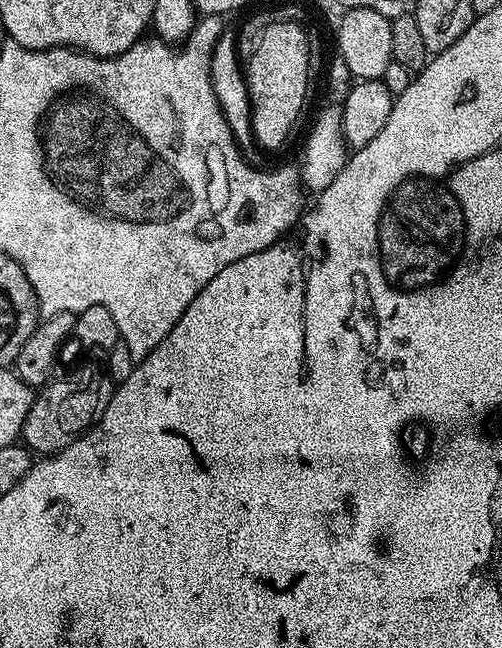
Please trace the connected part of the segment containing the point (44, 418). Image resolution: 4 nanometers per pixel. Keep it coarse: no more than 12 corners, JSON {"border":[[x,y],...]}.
{"border":[[88,368],[35,393],[23,443],[69,448],[110,402],[112,377]]}

